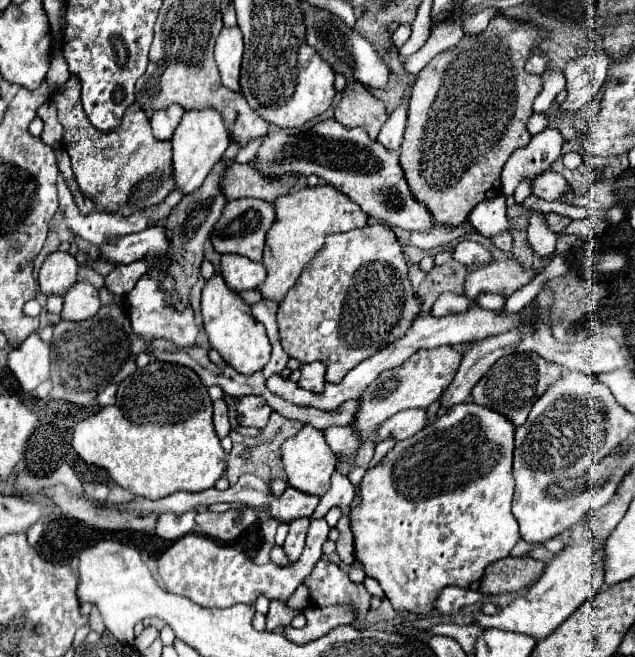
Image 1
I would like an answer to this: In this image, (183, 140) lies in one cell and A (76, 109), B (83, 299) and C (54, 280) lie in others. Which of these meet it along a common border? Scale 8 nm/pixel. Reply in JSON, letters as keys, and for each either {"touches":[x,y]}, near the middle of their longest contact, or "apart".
{"A":{"touches":[171,164]},"B":"apart","C":"apart"}

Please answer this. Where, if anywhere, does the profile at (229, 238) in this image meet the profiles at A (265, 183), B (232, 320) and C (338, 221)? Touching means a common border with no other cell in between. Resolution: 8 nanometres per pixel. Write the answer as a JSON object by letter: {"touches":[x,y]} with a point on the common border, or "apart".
{"A":{"touches":[251,197]},"B":"apart","C":{"touches":[267,232]}}

